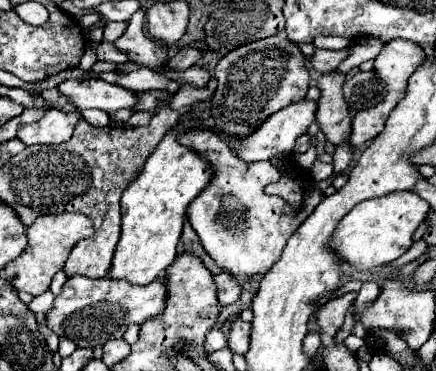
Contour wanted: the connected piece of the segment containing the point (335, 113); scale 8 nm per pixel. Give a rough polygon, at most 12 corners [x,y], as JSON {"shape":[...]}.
{"shape":[[346,75],[318,79],[316,123],[332,145],[348,141],[352,117],[342,97]]}

